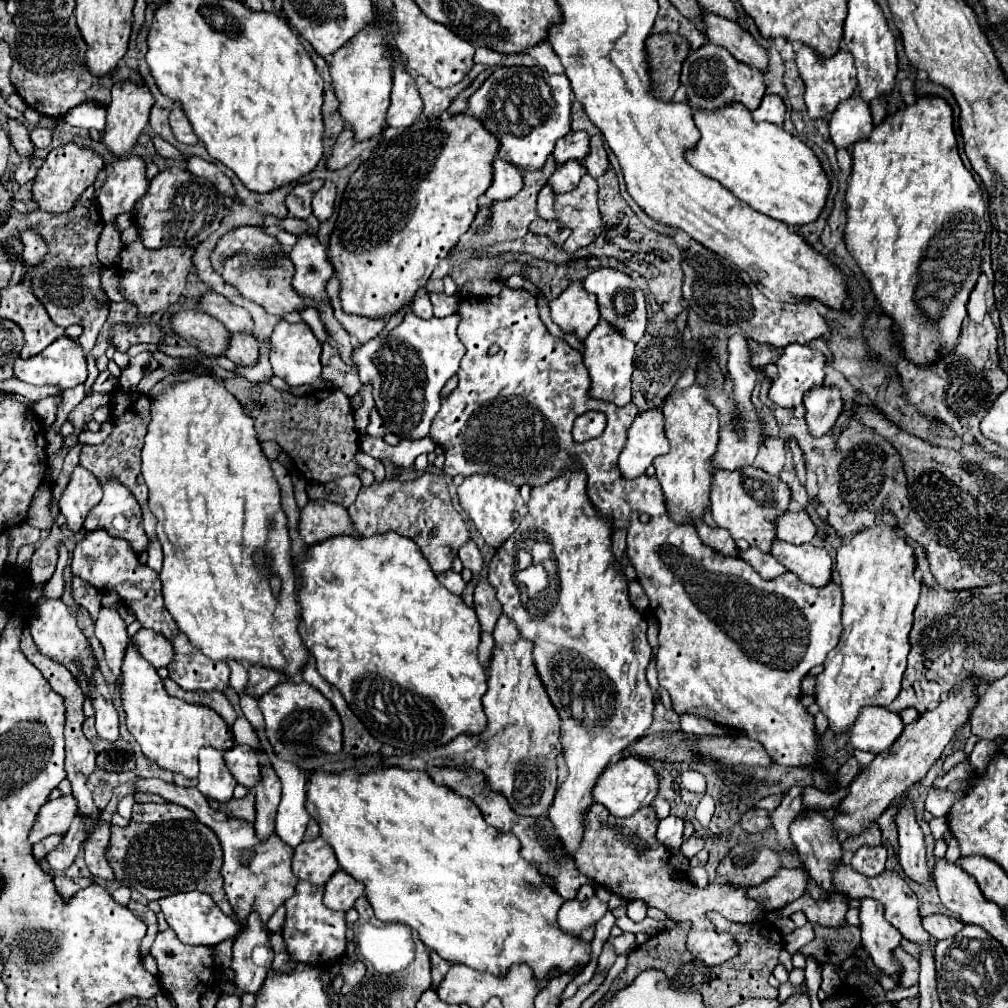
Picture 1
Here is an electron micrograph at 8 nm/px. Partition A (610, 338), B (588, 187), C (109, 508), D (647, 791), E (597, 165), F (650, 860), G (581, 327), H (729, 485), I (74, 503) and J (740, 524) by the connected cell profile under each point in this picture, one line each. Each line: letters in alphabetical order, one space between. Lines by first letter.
A
B
C
D
E
F
G
H J
I

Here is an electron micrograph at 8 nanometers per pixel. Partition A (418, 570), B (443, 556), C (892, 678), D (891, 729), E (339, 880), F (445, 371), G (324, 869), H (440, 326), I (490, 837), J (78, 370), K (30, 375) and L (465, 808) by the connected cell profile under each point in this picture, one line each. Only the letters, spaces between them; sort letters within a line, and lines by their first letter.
A
B
C
D
E
F H
G
I L
J K

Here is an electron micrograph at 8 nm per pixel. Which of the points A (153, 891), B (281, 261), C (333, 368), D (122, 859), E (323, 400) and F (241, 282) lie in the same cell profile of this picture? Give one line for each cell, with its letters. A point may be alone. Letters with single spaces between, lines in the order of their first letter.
A D
B F
C
E

